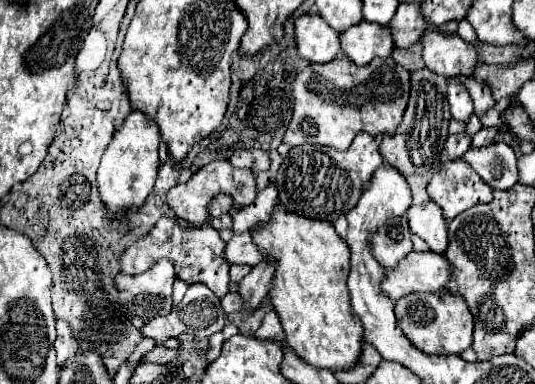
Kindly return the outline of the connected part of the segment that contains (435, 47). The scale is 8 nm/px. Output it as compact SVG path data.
M429 28L419 42L423 46L425 66L431 72L443 74L445 78L473 74L477 64L475 50L469 42L459 38L459 34L443 34L437 28Z

